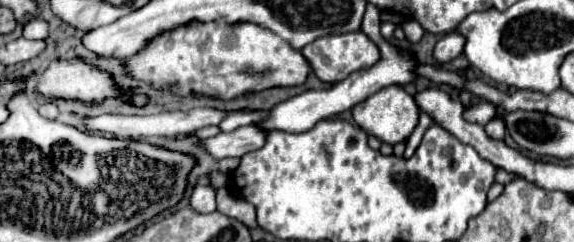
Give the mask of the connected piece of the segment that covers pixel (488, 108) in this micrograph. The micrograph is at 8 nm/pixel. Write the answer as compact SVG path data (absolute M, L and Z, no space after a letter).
M481 99L477 105L473 105L471 109L465 109L463 111L463 117L467 121L473 121L473 123L479 123L479 125L487 125L491 119L497 117L497 107L485 99Z

